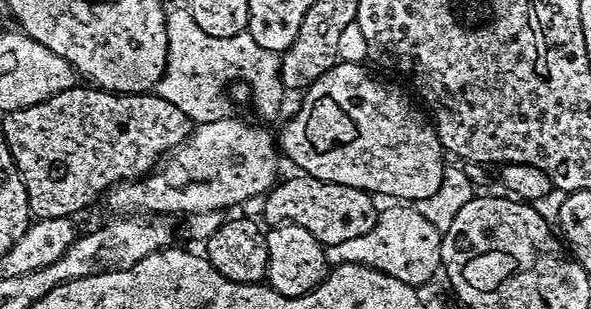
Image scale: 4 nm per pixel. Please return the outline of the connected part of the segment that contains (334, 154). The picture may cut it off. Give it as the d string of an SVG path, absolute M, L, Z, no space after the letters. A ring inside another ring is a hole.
M339 62L324 72L324 76L316 79L301 95L302 107L287 120L282 138L280 134L281 153L285 157L287 154L291 164L299 166L302 169L299 171L307 178L332 184L348 184L371 196L387 194L390 200L405 200L415 204L426 196L432 196L440 187L444 167L442 141L438 139L433 121L410 103L409 93L401 94L377 82L366 68L356 62Z

